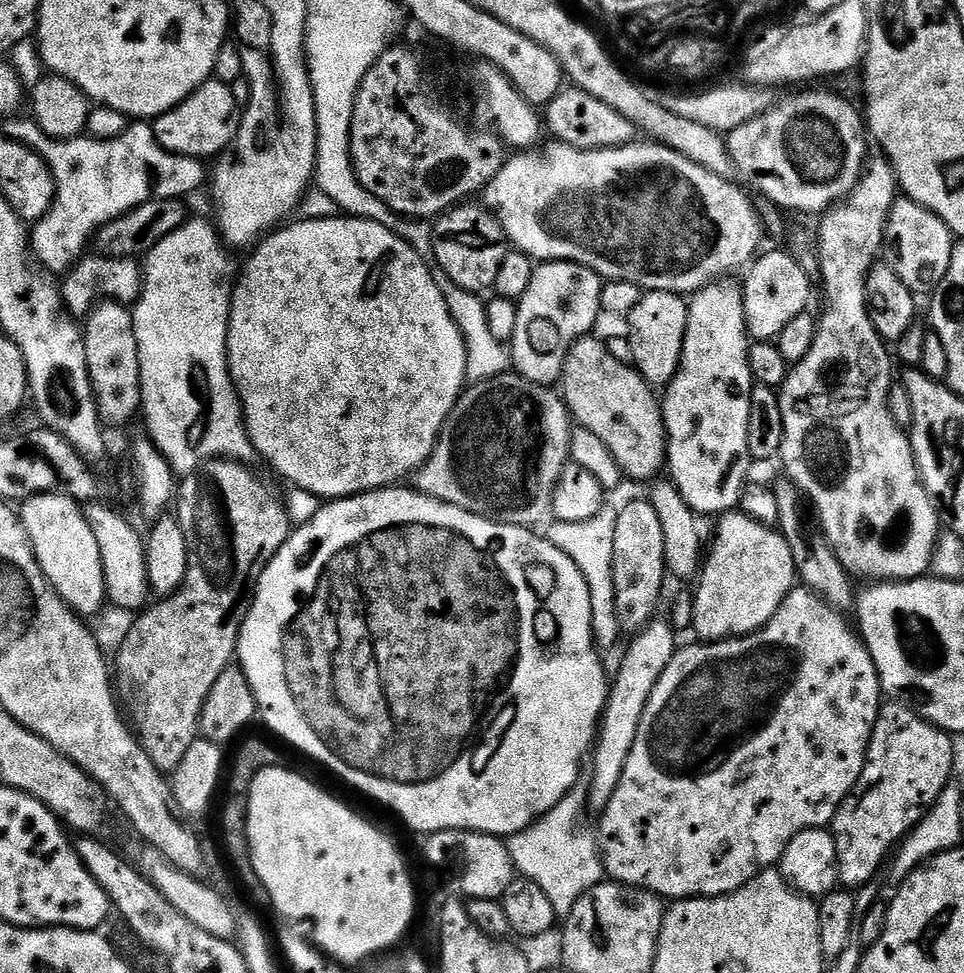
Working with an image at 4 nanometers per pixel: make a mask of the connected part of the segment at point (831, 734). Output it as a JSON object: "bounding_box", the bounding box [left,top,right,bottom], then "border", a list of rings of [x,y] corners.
{"bounding_box":[598,586,882,902],"border":[[[796,586],[788,593],[788,597],[782,602],[782,606],[778,606],[775,614],[757,632],[751,632],[745,636],[732,636],[728,640],[695,642],[696,644],[688,644],[685,648],[684,645],[677,647],[673,657],[670,658],[669,665],[662,670],[662,678],[658,678],[658,682],[646,702],[646,710],[642,710],[642,722],[638,722],[638,732],[634,738],[634,744],[630,746],[630,756],[626,758],[626,766],[622,770],[622,778],[620,779],[618,790],[614,790],[614,798],[610,798],[610,802],[599,817],[599,820],[601,819],[600,830],[598,829],[600,860],[604,864],[605,873],[615,883],[645,888],[651,892],[658,893],[661,898],[667,898],[672,902],[697,896],[724,896],[727,892],[733,892],[742,886],[746,886],[746,882],[753,880],[757,872],[763,872],[766,868],[779,865],[780,859],[784,856],[786,846],[799,832],[804,832],[808,828],[824,828],[831,825],[832,819],[835,818],[836,812],[840,808],[840,803],[848,797],[848,793],[852,791],[853,786],[855,786],[862,774],[864,763],[866,762],[866,754],[868,753],[868,743],[872,737],[872,731],[876,725],[876,719],[880,713],[880,705],[882,703],[879,675],[876,672],[872,656],[868,652],[868,647],[864,645],[863,639],[854,631],[853,625],[851,628],[844,620],[847,619],[841,613],[835,612],[821,596],[817,596],[816,593],[809,591],[807,587]]]}

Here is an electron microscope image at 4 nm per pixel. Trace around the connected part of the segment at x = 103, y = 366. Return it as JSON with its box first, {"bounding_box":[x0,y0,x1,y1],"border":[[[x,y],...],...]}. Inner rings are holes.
{"bounding_box":[83,300,141,426],"border":[[[105,300],[88,313],[86,323],[88,328],[86,324],[83,329],[86,362],[100,422],[105,426],[124,424],[141,411],[140,359],[131,311],[114,300]]]}

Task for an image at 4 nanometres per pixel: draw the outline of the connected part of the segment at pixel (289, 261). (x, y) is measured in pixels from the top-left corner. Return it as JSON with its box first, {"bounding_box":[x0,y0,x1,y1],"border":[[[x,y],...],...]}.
{"bounding_box":[228,214,468,501],"border":[[[337,214],[333,220],[300,220],[297,224],[293,222],[285,223],[283,226],[271,231],[263,237],[251,249],[252,257],[244,264],[244,269],[240,272],[240,277],[235,277],[234,287],[230,292],[230,318],[228,319],[228,369],[232,375],[232,380],[236,384],[236,393],[240,395],[240,406],[244,409],[244,426],[248,429],[248,436],[252,440],[252,446],[257,457],[261,456],[278,475],[284,480],[289,480],[292,484],[297,484],[304,492],[313,492],[316,496],[328,496],[329,501],[341,498],[355,498],[363,492],[374,492],[378,488],[396,486],[401,483],[403,476],[411,477],[417,468],[420,468],[430,458],[430,454],[436,445],[436,439],[440,437],[442,426],[450,414],[450,410],[458,402],[461,392],[466,387],[466,366],[468,365],[468,355],[462,334],[450,318],[450,310],[446,310],[446,298],[442,298],[442,290],[438,290],[436,277],[429,261],[424,260],[417,254],[410,245],[402,238],[398,238],[386,226],[378,226],[378,222],[369,220],[356,220],[353,216]]]}

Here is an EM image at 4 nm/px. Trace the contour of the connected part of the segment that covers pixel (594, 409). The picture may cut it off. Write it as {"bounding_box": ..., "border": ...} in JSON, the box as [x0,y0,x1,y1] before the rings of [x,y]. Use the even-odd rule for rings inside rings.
{"bounding_box":[562,334,668,481],"border":[[[592,334],[585,336],[568,351],[562,377],[562,399],[573,421],[602,440],[629,481],[655,481],[665,471],[668,458],[668,433],[664,431],[661,401],[631,363],[614,358],[605,341],[594,337]]]}

